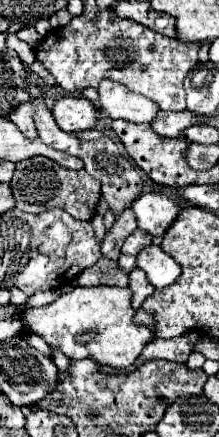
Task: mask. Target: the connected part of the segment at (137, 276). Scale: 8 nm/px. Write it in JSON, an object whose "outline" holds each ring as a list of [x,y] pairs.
{"outline":[[[134,268],[134,270],[130,272],[130,290],[134,292],[134,296],[132,296],[132,306],[138,310],[138,308],[142,306],[142,302],[144,302],[148,296],[152,296],[154,286],[148,284],[148,278],[146,278],[146,274],[144,274],[140,268]]]}

